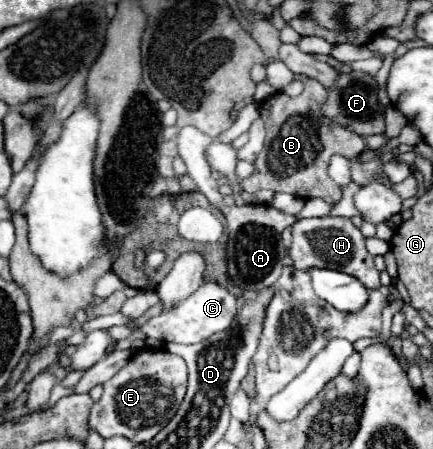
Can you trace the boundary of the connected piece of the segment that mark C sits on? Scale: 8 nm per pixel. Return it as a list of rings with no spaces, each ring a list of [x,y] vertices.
[[[205,280],[197,292],[193,292],[187,300],[181,300],[179,304],[173,304],[171,308],[163,310],[161,314],[153,316],[151,320],[147,320],[145,324],[137,326],[133,324],[137,330],[141,330],[143,334],[147,334],[149,338],[161,340],[161,342],[177,342],[177,344],[197,344],[199,340],[205,340],[209,336],[213,336],[215,332],[225,330],[233,316],[237,312],[237,298],[221,284]]]

